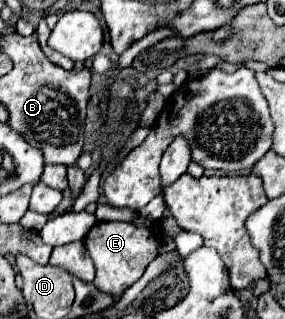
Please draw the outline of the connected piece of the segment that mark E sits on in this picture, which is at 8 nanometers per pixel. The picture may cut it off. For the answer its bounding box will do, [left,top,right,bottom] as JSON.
[84,222,158,296]

